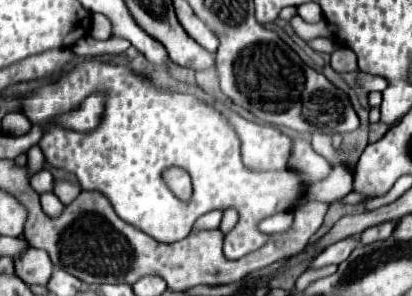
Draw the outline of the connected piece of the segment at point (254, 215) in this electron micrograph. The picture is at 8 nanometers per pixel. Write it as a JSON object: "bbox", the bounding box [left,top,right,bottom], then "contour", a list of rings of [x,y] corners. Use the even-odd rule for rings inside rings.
{"bbox":[25,59,305,259],"contour":[[[96,59],[79,63],[71,71],[63,73],[61,79],[55,83],[35,89],[33,93],[27,95],[25,99],[25,113],[31,123],[43,127],[43,137],[39,139],[39,147],[43,155],[47,157],[47,163],[57,169],[65,169],[73,173],[81,187],[85,191],[99,191],[109,199],[113,205],[115,213],[131,223],[133,227],[145,231],[157,241],[163,243],[173,243],[191,233],[191,227],[197,217],[209,213],[209,211],[225,211],[229,207],[237,209],[239,221],[237,225],[224,237],[223,253],[227,259],[241,259],[243,255],[249,255],[257,249],[261,249],[267,241],[269,235],[261,233],[257,229],[259,221],[263,221],[269,215],[281,213],[281,211],[291,211],[299,203],[299,199],[305,193],[305,183],[297,179],[299,173],[293,171],[249,171],[249,167],[243,165],[241,161],[241,139],[235,133],[233,125],[229,123],[227,129],[227,119],[215,109],[209,107],[203,101],[197,101],[195,95],[187,93],[169,93],[153,87],[145,77],[139,73],[107,62]],[[93,93],[103,93],[105,95],[105,111],[101,115],[101,123],[95,127],[91,133],[79,133],[67,127],[57,125],[55,117],[79,109],[81,101],[87,99]],[[169,167],[181,167],[191,175],[193,181],[193,195],[189,201],[177,199],[171,189],[163,181],[163,171]]]}

